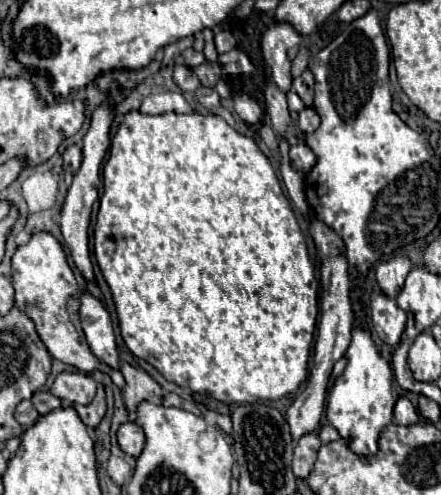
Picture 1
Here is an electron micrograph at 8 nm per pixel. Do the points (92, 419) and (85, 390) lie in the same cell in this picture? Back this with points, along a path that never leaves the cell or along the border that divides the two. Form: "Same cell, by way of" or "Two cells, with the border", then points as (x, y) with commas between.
Two cells, with the border (73, 405), (90, 404), (90, 402), (92, 402), (92, 400), (96, 397), (98, 382)

